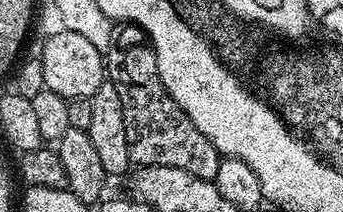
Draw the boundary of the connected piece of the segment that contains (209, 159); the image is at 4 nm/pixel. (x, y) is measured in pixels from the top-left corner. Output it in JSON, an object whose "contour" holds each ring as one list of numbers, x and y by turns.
{"contour":[[145,46,128,48,119,57,118,68,112,71,124,109,124,133,128,133,131,164,139,168,184,169,184,173,192,173,192,177,214,180,223,156,218,154,216,145,212,145,212,141,192,125,188,113,172,101,168,89,164,89,164,81,160,81,154,48]]}

